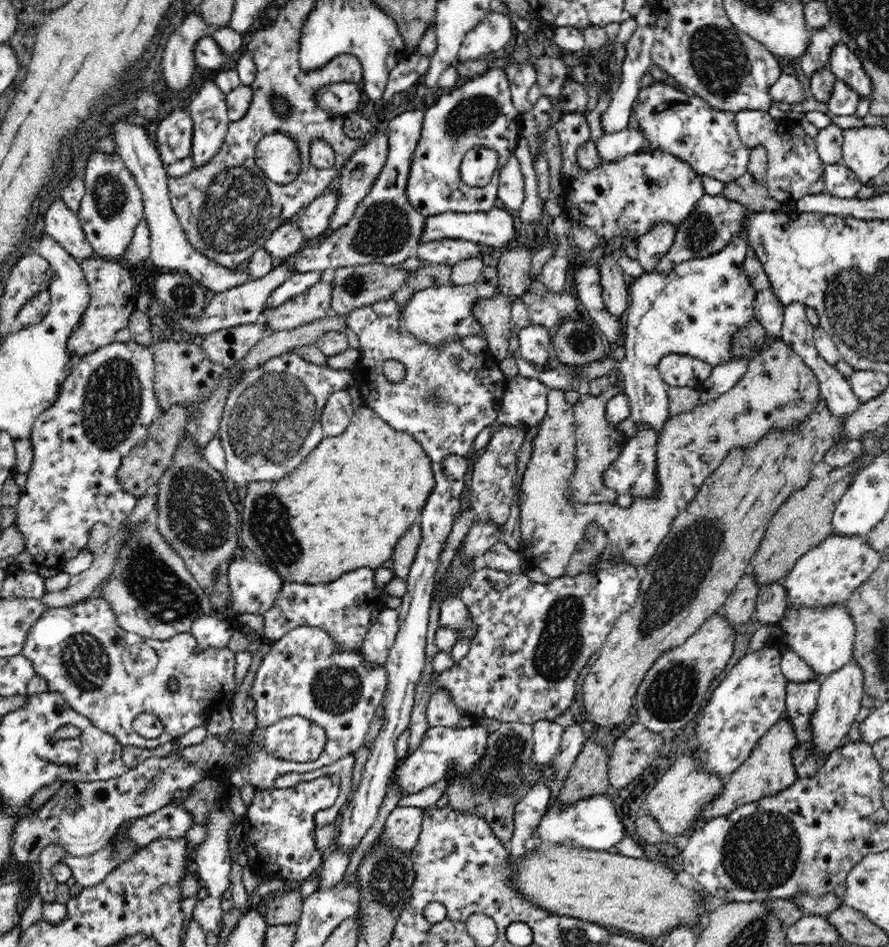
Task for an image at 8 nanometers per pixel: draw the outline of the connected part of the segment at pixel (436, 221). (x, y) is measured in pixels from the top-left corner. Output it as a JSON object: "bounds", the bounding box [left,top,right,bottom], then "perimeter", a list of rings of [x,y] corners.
{"bounds":[419,208,518,250],"perimeter":[[[494,208],[490,212],[480,213],[443,213],[437,216],[426,217],[424,231],[422,232],[419,244],[428,244],[436,240],[467,239],[482,245],[486,250],[504,249],[511,243],[518,240],[518,232],[514,230],[512,216],[509,210]]]}

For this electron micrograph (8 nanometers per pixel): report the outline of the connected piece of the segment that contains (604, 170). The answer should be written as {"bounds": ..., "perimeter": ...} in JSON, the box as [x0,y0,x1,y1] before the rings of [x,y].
{"bounds":[555,112,706,241],"perimeter":[[[563,112],[555,124],[558,140],[561,148],[561,176],[563,191],[566,194],[566,204],[563,211],[572,216],[580,225],[590,227],[599,237],[605,237],[610,241],[614,237],[638,238],[648,234],[654,226],[670,224],[680,228],[681,222],[697,208],[698,202],[706,196],[701,178],[696,175],[686,161],[674,157],[670,153],[662,151],[648,151],[647,153],[632,153],[622,160],[614,161],[614,164],[601,164],[592,172],[583,172],[576,162],[578,148],[584,142],[590,140],[590,127],[587,117],[583,113]]]}

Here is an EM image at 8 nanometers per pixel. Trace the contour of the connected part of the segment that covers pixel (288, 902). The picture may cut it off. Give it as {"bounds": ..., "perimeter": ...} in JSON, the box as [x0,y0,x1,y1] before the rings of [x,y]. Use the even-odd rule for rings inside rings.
{"bounds":[259,889,303,926],"perimeter":[[[299,889],[280,896],[272,896],[266,903],[259,904],[268,925],[290,926],[294,923],[298,926],[303,909]]]}

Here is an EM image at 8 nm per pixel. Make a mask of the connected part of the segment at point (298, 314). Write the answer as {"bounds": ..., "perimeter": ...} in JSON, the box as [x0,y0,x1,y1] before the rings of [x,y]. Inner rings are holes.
{"bounds":[262,278,333,332],"perimeter":[[[320,278],[308,290],[282,304],[280,308],[268,310],[262,315],[267,321],[270,332],[274,330],[290,330],[312,322],[328,318],[332,308],[333,280],[326,282]]]}

